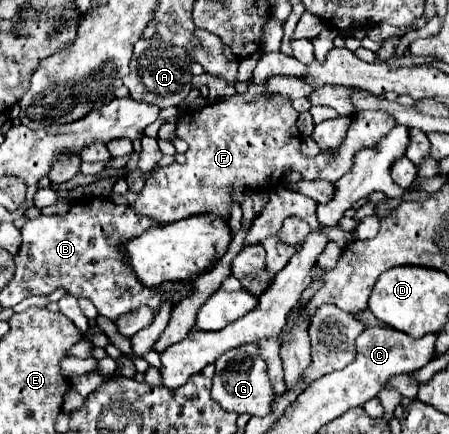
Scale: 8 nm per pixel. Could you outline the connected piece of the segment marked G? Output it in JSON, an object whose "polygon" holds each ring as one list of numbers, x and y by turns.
{"polygon":[[247,342,233,350,227,350,215,360,215,368,217,368,217,374,213,378,213,390,211,390,211,398,215,402,219,402,225,410,237,412,237,414,243,414,243,412,249,412,251,416,269,414,269,406,275,394,269,386,267,364,259,356,259,342]]}

